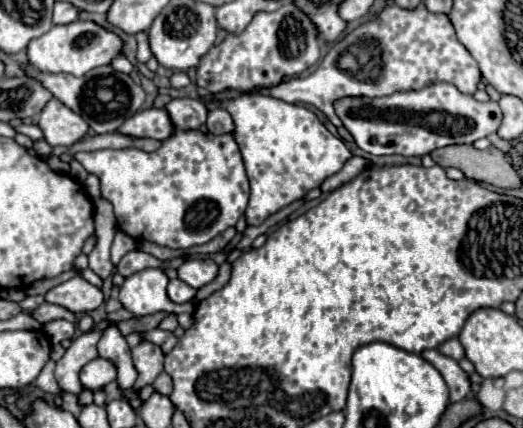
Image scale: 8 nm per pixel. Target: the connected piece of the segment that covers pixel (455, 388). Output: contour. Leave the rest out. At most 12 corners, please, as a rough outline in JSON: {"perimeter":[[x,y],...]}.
{"perimeter":[[437,349],[423,351],[449,385],[449,401],[457,403],[471,391],[469,375],[455,359]]}

